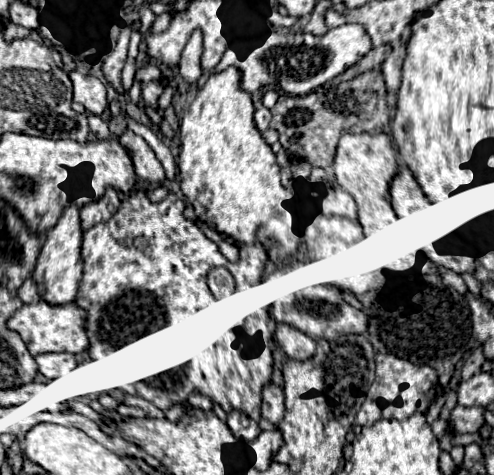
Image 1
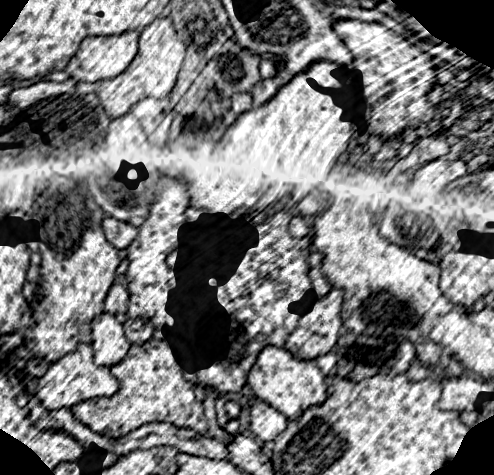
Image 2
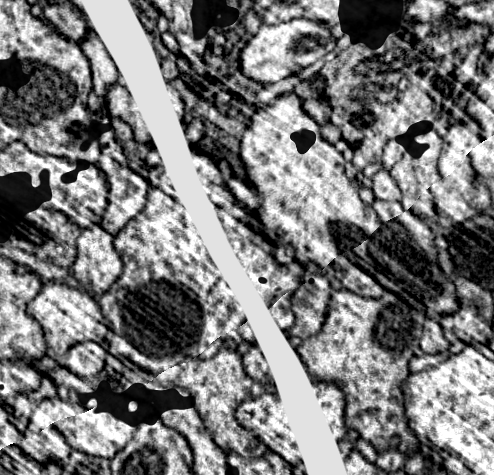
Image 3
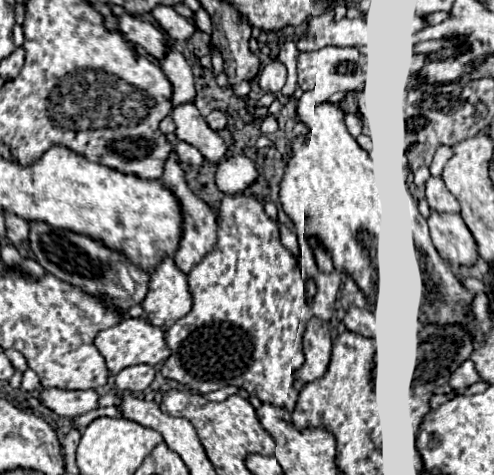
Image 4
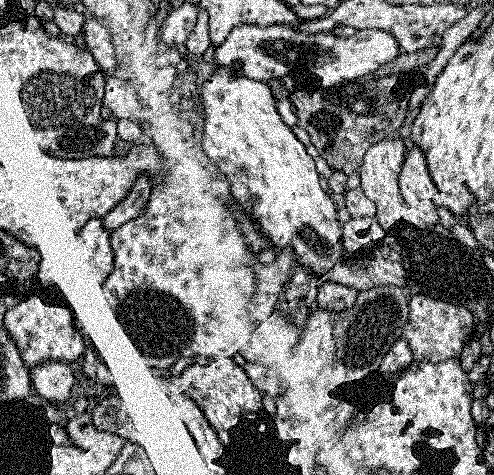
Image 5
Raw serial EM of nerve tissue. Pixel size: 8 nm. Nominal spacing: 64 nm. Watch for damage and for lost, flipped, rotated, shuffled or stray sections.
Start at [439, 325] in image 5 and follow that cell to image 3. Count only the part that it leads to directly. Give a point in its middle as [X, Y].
[474, 323]

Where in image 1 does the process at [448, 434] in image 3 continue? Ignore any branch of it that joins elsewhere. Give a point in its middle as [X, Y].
[396, 472]

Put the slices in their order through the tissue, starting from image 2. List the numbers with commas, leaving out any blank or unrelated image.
2, 1, 5, 4, 3

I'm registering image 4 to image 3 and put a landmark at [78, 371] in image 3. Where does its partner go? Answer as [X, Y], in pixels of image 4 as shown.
[126, 389]

